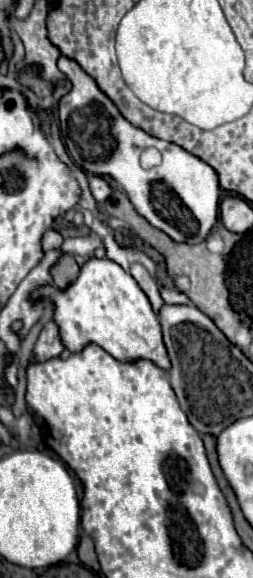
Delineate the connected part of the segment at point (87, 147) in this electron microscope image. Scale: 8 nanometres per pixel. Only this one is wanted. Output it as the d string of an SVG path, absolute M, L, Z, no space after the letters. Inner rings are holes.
M61 57L59 69L73 85L71 91L59 101L59 127L61 141L65 143L67 153L75 165L87 173L111 177L117 181L129 195L129 201L135 205L137 213L145 217L153 227L167 233L173 241L191 245L203 243L219 213L221 187L217 171L179 145L145 135L145 131L125 121L111 99L105 97L97 83L71 59ZM147 147L155 147L163 155L161 165L155 169L143 169L139 163L141 151ZM183 211L189 211L195 221L183 221Z

